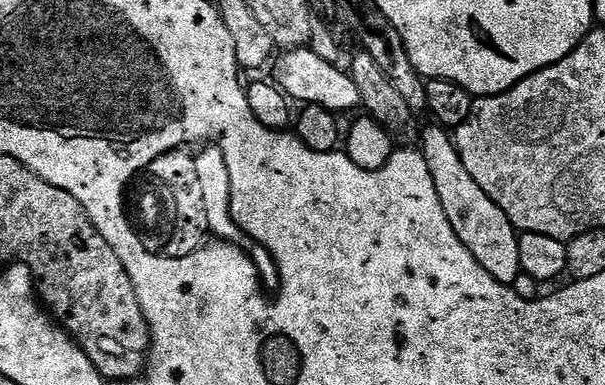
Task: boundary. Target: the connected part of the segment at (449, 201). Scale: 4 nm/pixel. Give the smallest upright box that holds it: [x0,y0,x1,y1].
[420,124,522,287]

